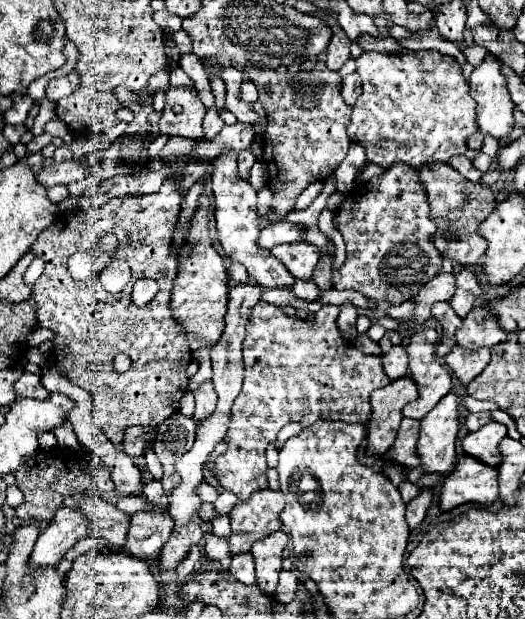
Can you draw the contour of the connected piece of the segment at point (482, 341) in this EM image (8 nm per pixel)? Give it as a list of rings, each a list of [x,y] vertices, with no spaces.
[[[476,305],[458,327],[454,339],[464,349],[478,349],[478,347],[492,347],[496,343],[506,341],[508,333],[498,327],[496,317],[484,307]]]

